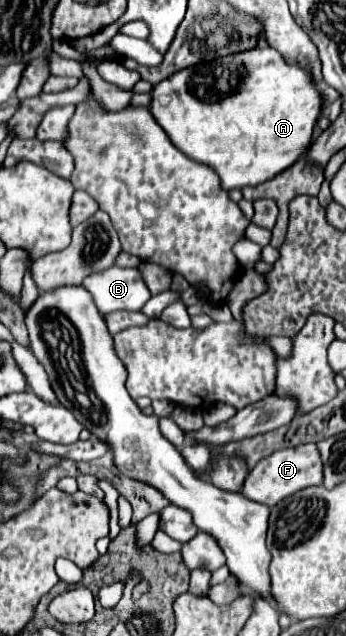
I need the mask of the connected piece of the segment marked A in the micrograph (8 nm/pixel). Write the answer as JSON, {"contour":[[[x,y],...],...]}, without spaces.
{"contour":[[[254,46],[250,50],[230,54],[216,62],[216,70],[208,64],[196,64],[174,72],[152,90],[150,112],[170,136],[172,144],[188,158],[212,166],[224,190],[258,186],[290,168],[314,142],[314,128],[324,110],[324,96],[312,74],[302,66],[288,64],[282,54],[270,46]]]}

